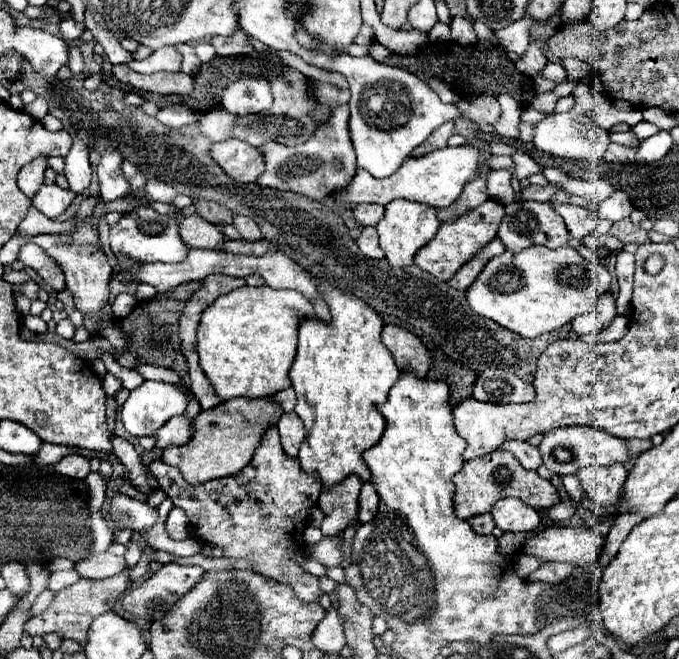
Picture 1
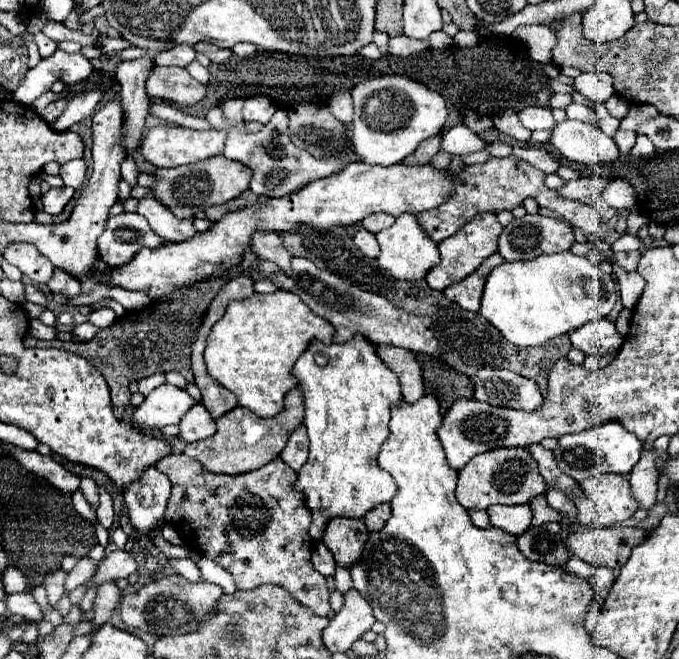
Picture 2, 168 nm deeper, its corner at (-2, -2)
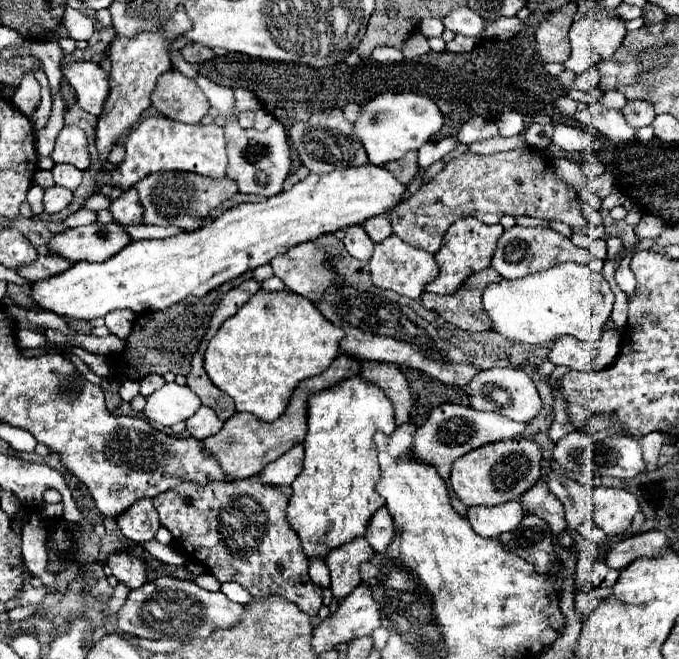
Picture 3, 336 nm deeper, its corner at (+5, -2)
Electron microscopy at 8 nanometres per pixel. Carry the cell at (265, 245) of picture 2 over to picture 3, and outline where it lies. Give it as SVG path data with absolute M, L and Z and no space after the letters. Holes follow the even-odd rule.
M311 241L289 248L285 254L275 256L275 276L279 276L285 286L309 300L321 298L327 286L339 284L327 268L323 268L325 252L315 248Z

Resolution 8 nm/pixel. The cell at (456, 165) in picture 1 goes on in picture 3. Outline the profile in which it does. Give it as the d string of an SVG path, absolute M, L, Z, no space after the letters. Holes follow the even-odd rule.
M363 164L363 166L349 166L345 170L333 170L329 174L309 174L305 180L297 182L293 188L279 192L257 204L237 204L225 210L219 218L211 220L209 224L193 230L183 232L173 238L165 240L137 240L125 246L125 250L117 252L115 258L105 262L75 262L71 270L57 274L55 278L39 280L33 284L33 298L35 302L55 314L69 316L75 320L91 320L97 316L105 316L117 308L129 308L133 312L151 312L151 310L165 310L167 306L187 298L187 296L203 296L205 292L241 276L247 270L257 266L269 264L277 254L287 252L287 248L315 240L323 234L337 232L341 228L363 224L373 216L381 216L391 212L399 206L407 194L407 186L401 184L389 170L383 166Z

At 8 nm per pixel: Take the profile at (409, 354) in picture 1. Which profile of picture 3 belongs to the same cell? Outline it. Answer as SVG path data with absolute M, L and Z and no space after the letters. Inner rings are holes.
M365 360L365 362L361 362L361 376L365 380L371 380L371 382L379 384L385 390L385 394L393 402L397 424L403 424L403 422L409 420L409 412L411 412L411 406L413 406L413 396L411 396L407 376L399 370L397 364Z

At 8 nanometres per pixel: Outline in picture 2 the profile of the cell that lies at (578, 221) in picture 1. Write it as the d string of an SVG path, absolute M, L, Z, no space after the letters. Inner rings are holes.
M506 156L506 158L490 158L484 164L470 164L464 166L456 176L454 176L454 192L448 202L442 206L436 206L428 212L416 214L416 220L420 222L420 228L436 242L440 244L444 238L456 234L466 222L470 222L476 214L480 212L492 212L498 214L502 210L514 210L520 206L528 196L538 202L540 208L554 210L556 214L564 216L568 222L578 226L586 236L592 236L600 228L600 216L598 210L592 204L580 202L580 200L568 200L562 198L556 190L546 188L544 184L546 174L536 170L524 160L518 160L516 156Z

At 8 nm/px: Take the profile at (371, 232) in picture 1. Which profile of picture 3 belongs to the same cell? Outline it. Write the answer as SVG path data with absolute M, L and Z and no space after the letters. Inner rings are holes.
M361 226L347 228L343 244L347 252L357 260L369 260L373 254L373 240L367 236L367 232Z

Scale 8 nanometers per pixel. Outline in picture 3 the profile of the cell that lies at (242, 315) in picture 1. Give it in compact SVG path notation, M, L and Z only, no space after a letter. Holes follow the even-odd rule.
M259 290L211 338L205 350L205 370L211 382L235 400L237 412L251 412L271 422L285 412L299 380L329 368L339 354L341 338L343 330L327 322L307 298L287 290Z

